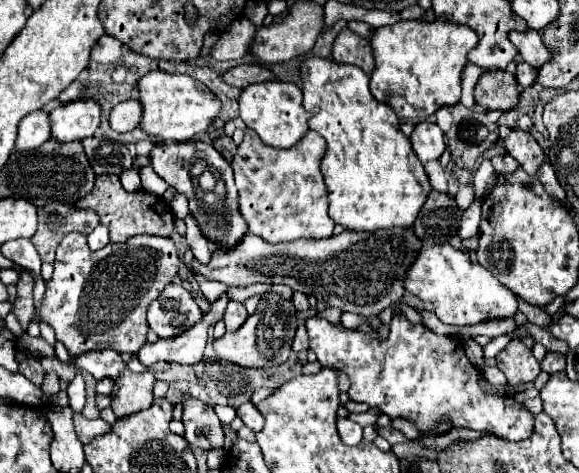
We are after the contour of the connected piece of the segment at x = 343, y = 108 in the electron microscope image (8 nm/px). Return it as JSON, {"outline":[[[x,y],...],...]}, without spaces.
{"outline":[[[310,56],[300,64],[300,88],[304,94],[304,108],[310,114],[310,130],[326,140],[326,154],[322,158],[322,172],[328,188],[330,218],[348,230],[374,232],[378,228],[410,228],[432,190],[422,162],[414,156],[410,140],[400,130],[400,120],[386,104],[374,100],[368,90],[370,76],[350,64],[334,64],[334,60]]]}

